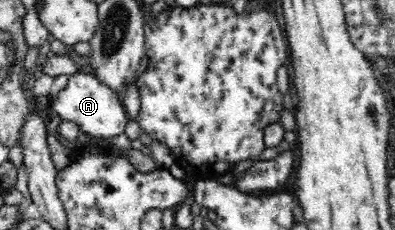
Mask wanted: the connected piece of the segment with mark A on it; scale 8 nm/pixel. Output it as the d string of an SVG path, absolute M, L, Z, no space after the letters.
M92 73L70 75L66 86L56 94L55 100L51 100L51 108L62 120L74 122L81 134L104 140L124 133L128 120L120 95Z

